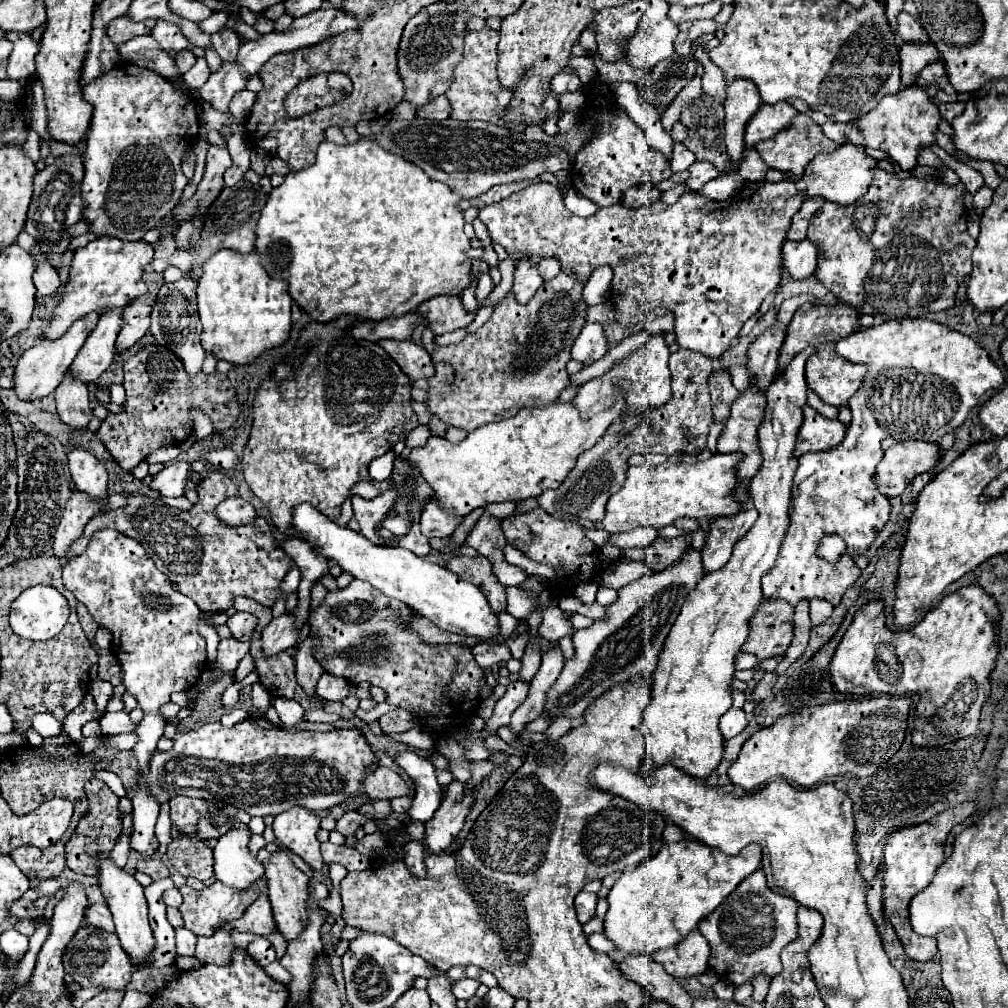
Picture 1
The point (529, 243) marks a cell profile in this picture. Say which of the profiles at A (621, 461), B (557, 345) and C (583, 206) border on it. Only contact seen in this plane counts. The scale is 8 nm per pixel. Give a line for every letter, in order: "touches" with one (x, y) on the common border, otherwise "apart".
A: touches (696, 351)
B: touches (573, 276)
C: touches (576, 214)

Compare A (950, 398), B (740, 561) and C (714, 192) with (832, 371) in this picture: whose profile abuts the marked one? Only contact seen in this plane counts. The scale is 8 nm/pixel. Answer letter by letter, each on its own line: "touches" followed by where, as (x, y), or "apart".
A: touches (851, 362)
B: touches (804, 366)
C: apart

